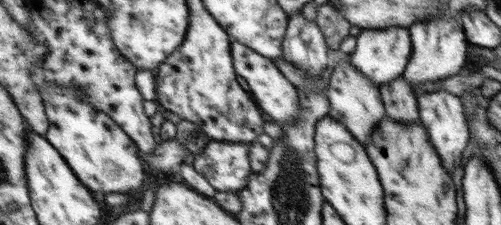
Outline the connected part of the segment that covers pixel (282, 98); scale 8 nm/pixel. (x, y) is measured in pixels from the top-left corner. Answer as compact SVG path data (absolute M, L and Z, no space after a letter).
M231 40L231 54L235 72L240 77L244 77L250 88L251 97L266 115L270 115L274 122L282 126L292 124L294 120L301 118L298 89L276 67L275 62L236 40Z

